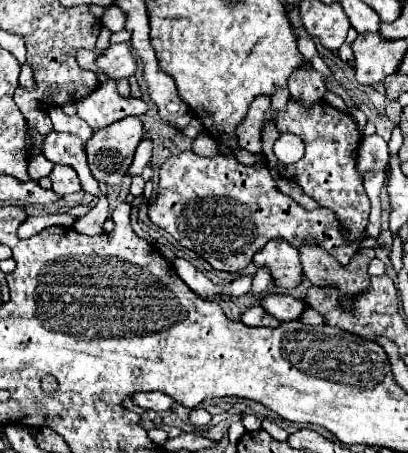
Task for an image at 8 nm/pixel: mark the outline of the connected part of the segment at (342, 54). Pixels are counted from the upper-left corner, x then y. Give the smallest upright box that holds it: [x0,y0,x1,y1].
[337,29,355,63]

